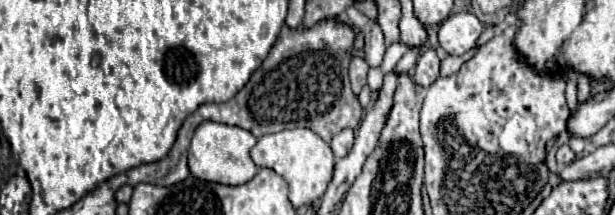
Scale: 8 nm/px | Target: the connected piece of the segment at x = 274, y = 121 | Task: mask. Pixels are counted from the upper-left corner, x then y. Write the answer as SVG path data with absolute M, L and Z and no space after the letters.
M338 18L320 20L312 28L288 28L284 24L268 58L232 100L222 104L202 104L184 120L170 156L160 162L162 174L168 174L168 184L182 182L190 176L186 164L188 146L198 124L206 120L240 126L256 138L286 128L312 128L324 142L330 142L332 136L344 128L356 130L362 118L362 106L352 92L348 78L354 38L354 28Z

